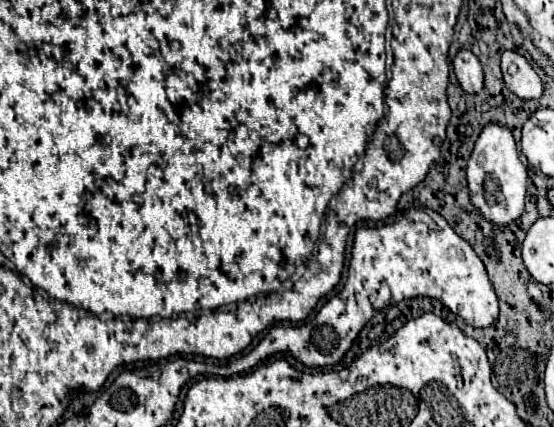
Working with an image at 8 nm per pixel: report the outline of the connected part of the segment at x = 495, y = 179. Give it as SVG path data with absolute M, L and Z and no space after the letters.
M487 124L479 134L475 148L467 164L467 188L471 204L479 214L493 222L495 226L507 226L515 222L525 210L525 190L527 190L527 168L519 160L519 152L509 128L499 124Z

